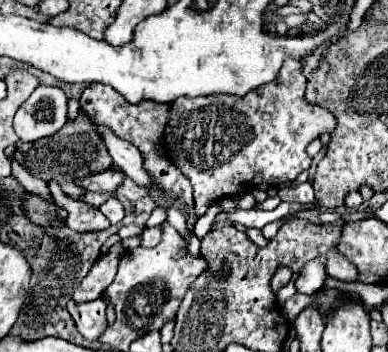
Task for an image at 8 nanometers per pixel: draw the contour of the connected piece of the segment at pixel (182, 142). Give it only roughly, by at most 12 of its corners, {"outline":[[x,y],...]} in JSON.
{"outline":[[300,61],[244,97],[172,101],[194,203],[284,185],[336,117]]}

